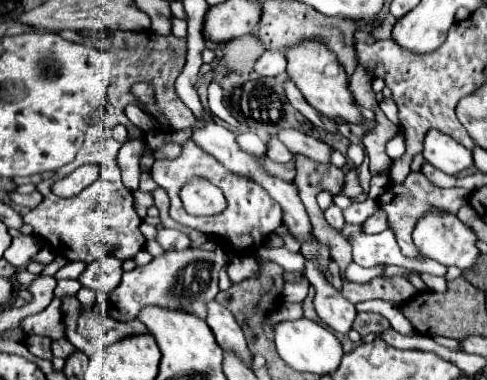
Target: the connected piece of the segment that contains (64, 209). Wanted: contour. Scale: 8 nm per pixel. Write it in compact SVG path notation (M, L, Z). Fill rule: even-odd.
M111 136L101 138L101 142L105 144L81 148L71 164L65 164L59 170L55 170L53 178L39 182L37 190L43 194L43 202L23 216L25 224L31 224L35 228L35 234L45 238L57 254L65 256L71 262L83 260L89 264L109 254L113 254L119 260L129 260L145 244L145 238L139 232L141 218L133 208L133 192L127 190L125 184L121 182L121 170L115 162L115 154L121 148L121 142L117 142ZM87 162L101 166L101 174L91 186L87 186L85 190L81 190L77 196L71 198L61 198L51 192L51 184L55 180L65 178L69 172Z

